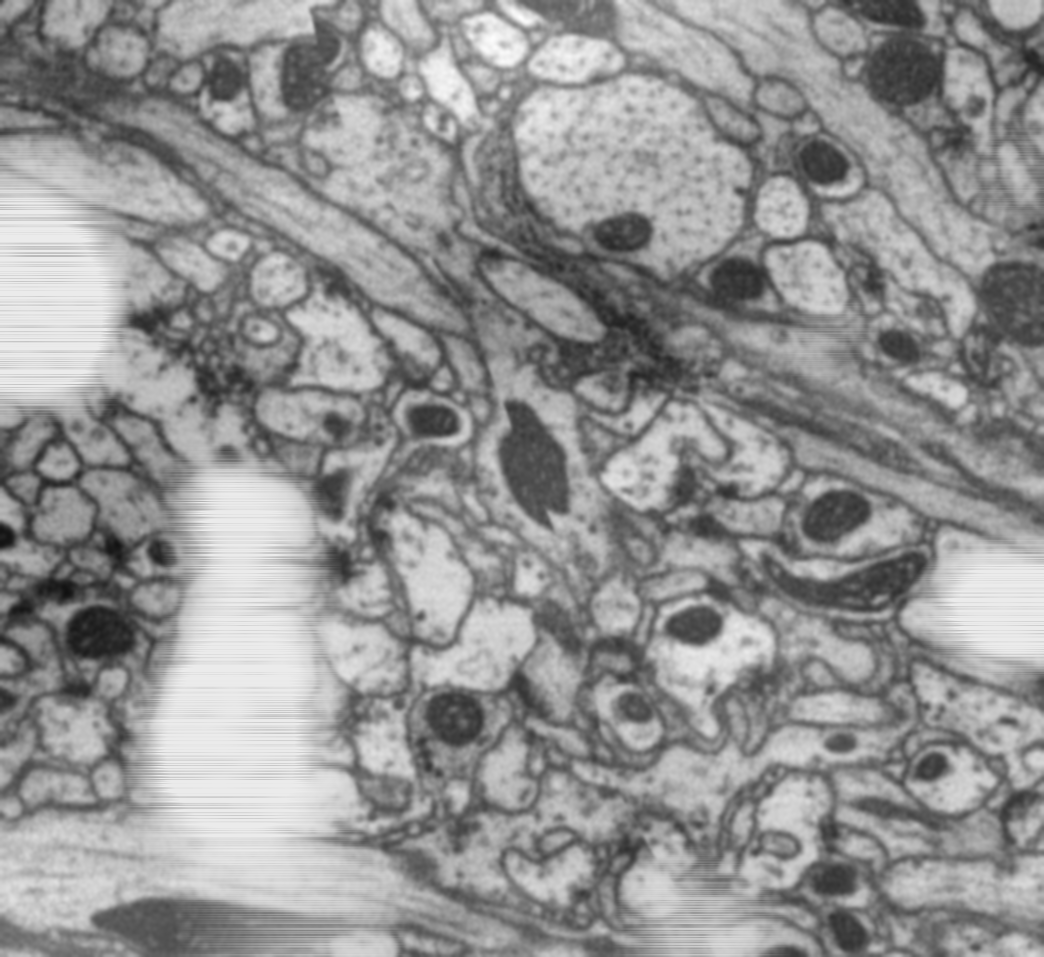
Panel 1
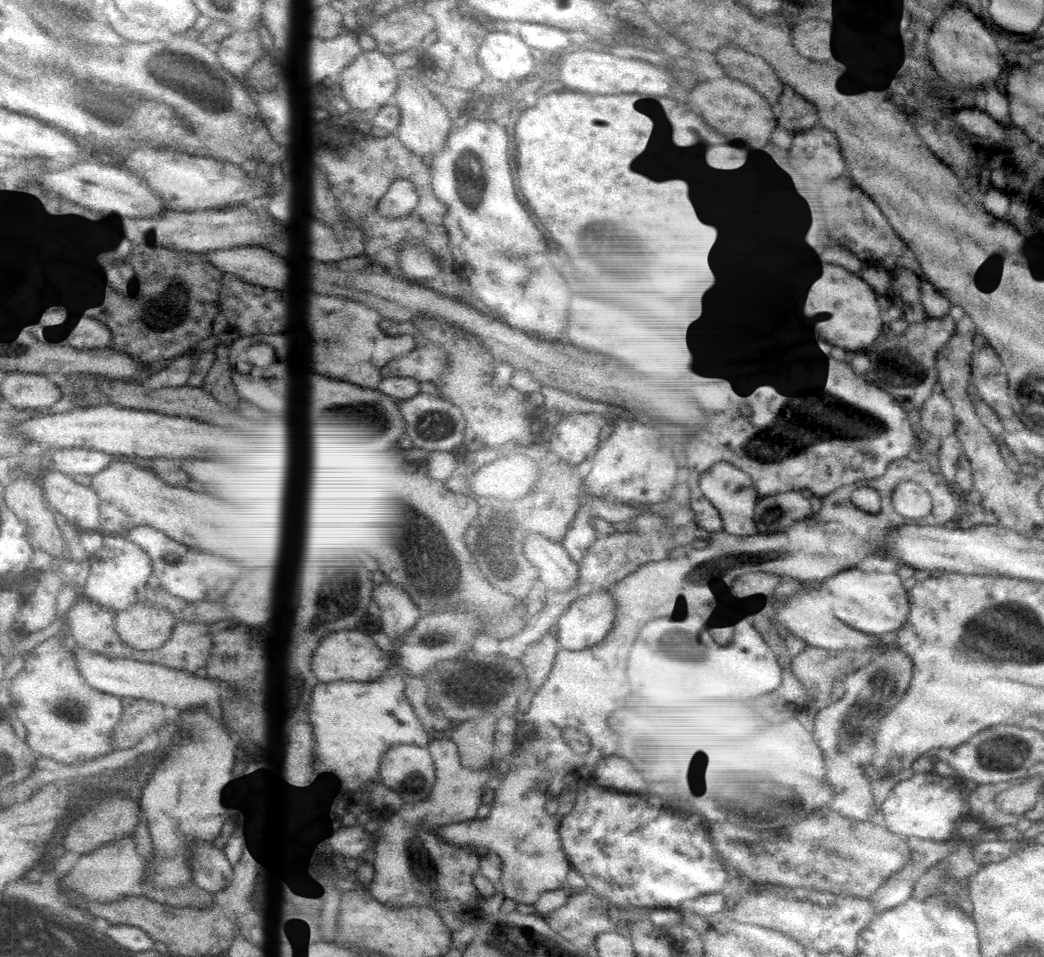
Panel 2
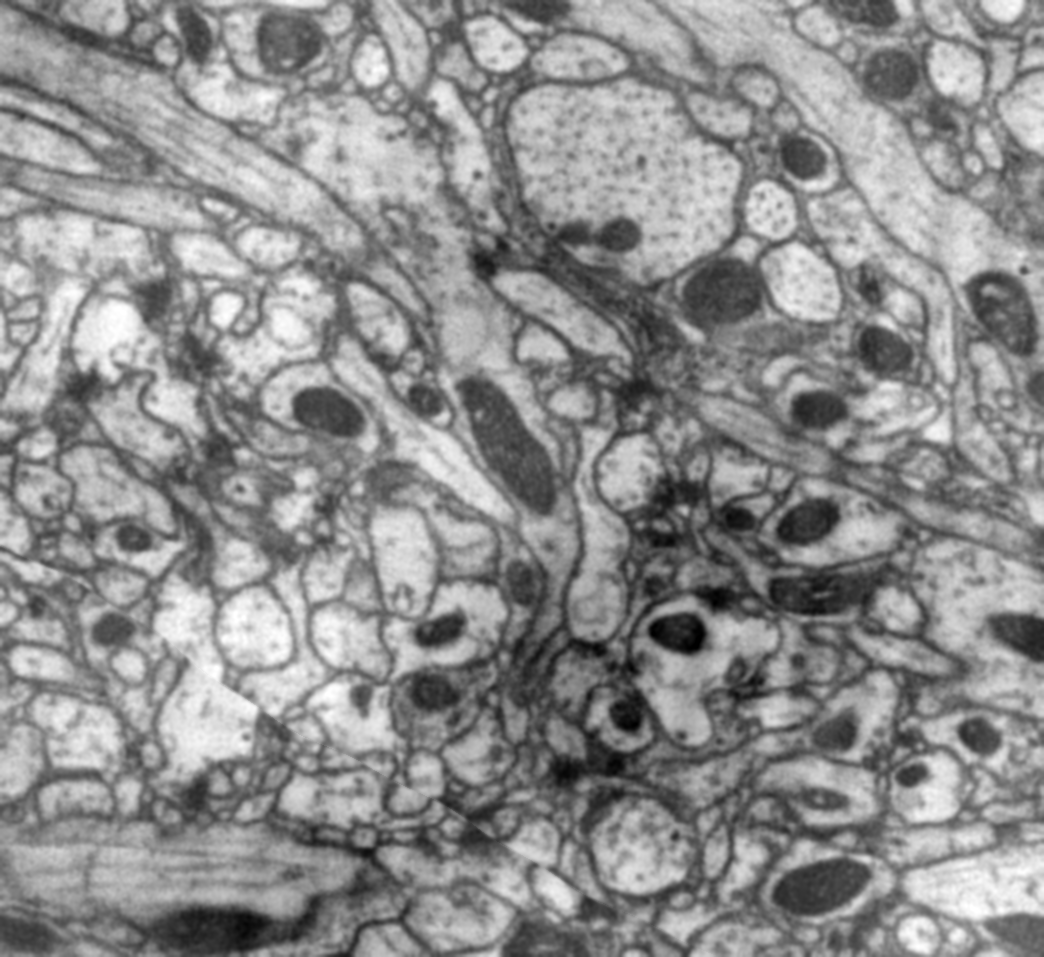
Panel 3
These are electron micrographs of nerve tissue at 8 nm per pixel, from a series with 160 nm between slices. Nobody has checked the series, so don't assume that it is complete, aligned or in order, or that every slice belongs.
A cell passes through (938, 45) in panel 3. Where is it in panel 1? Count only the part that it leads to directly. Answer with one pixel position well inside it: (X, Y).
(968, 90)

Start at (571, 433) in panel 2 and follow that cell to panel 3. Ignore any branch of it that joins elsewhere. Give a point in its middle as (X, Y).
(575, 401)

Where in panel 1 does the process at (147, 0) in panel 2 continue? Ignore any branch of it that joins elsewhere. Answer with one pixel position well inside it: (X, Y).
(120, 53)

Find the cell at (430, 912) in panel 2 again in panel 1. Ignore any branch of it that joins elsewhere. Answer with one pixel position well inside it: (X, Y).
(362, 956)

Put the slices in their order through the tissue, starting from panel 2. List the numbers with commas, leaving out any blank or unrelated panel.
2, 3, 1

